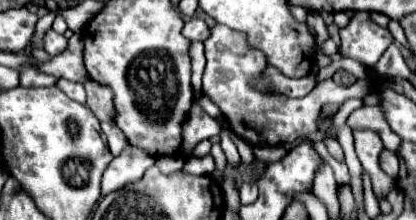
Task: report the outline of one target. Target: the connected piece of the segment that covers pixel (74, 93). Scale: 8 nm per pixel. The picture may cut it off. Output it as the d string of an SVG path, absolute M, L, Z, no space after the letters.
M61 78L61 80L57 80L57 86L59 86L71 100L85 104L85 88L83 88L81 82L71 82L71 80Z

